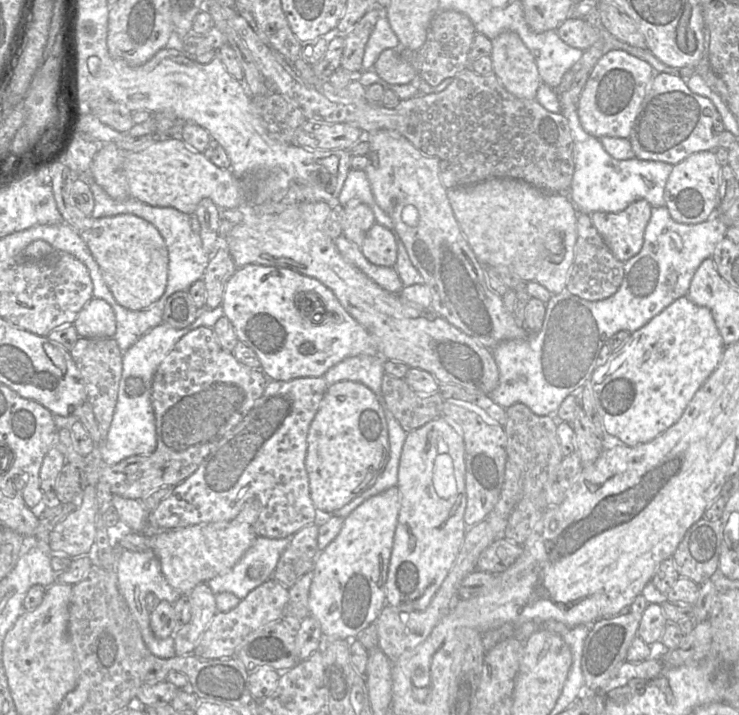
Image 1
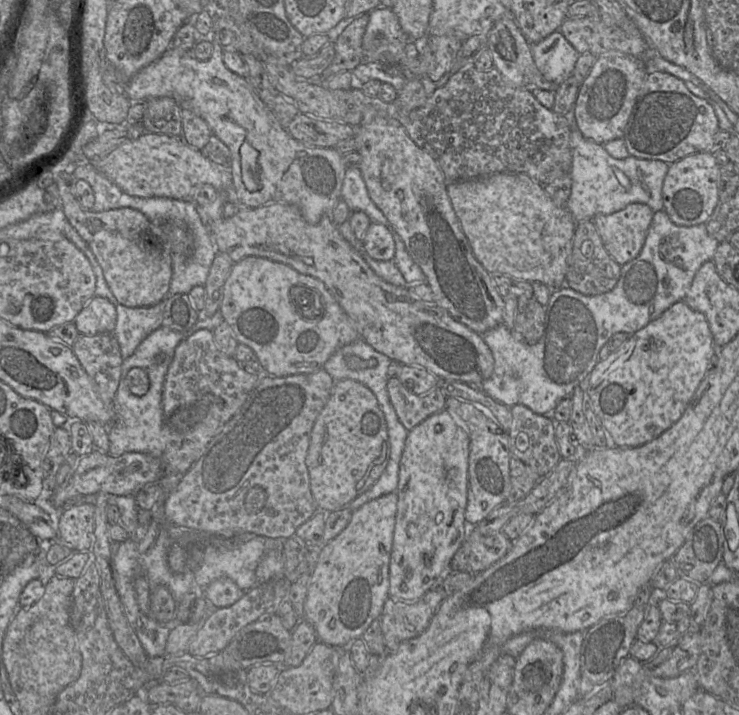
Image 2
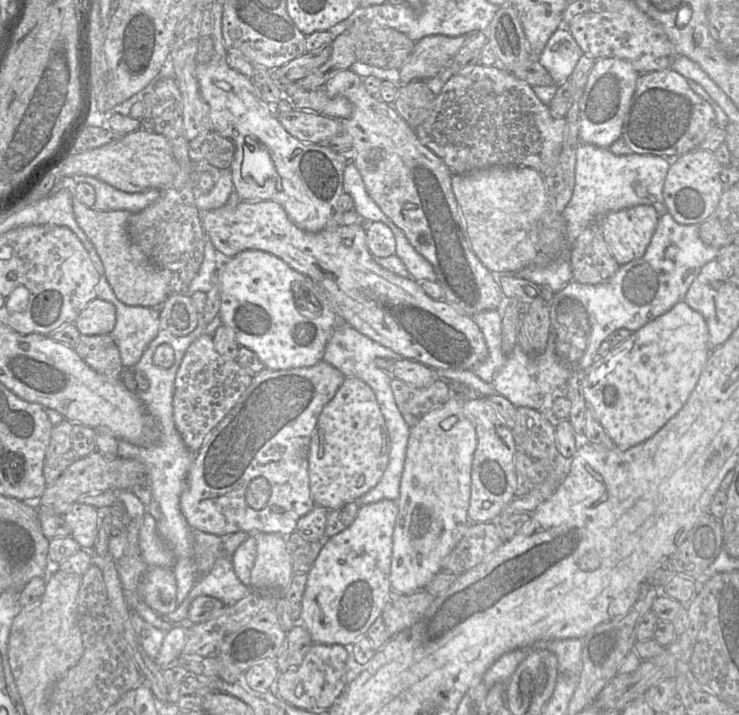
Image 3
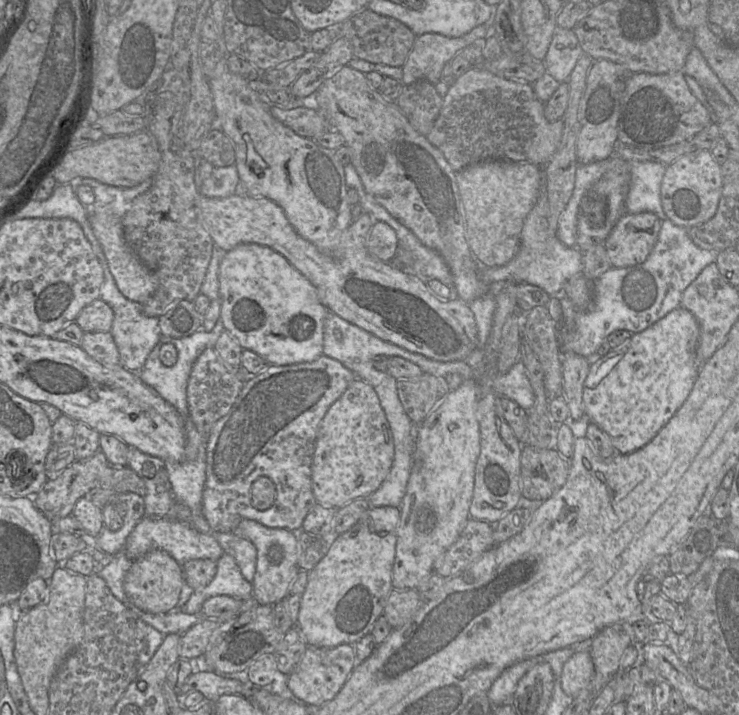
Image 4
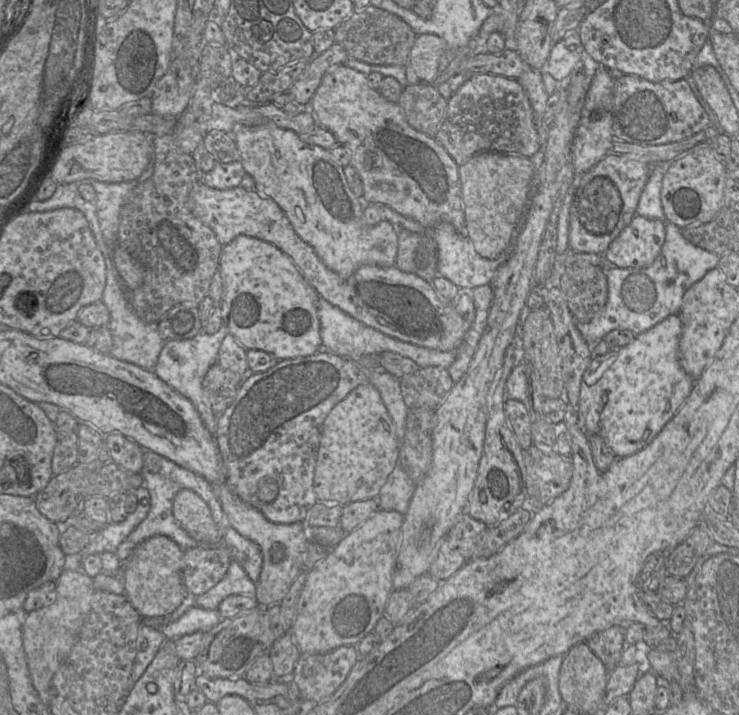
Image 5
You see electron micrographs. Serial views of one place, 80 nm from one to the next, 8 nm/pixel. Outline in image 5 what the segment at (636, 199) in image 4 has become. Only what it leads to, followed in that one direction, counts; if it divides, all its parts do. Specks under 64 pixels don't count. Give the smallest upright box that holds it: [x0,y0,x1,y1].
[636,165,668,220]

